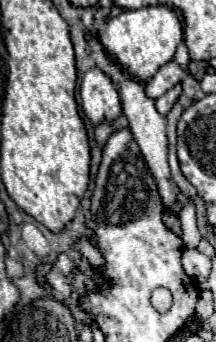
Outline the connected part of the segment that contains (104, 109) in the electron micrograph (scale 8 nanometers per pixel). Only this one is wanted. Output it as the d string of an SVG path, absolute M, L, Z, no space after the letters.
M90 68L84 74L80 86L82 110L98 126L104 120L114 120L122 112L118 90L112 80L100 72L100 68Z

